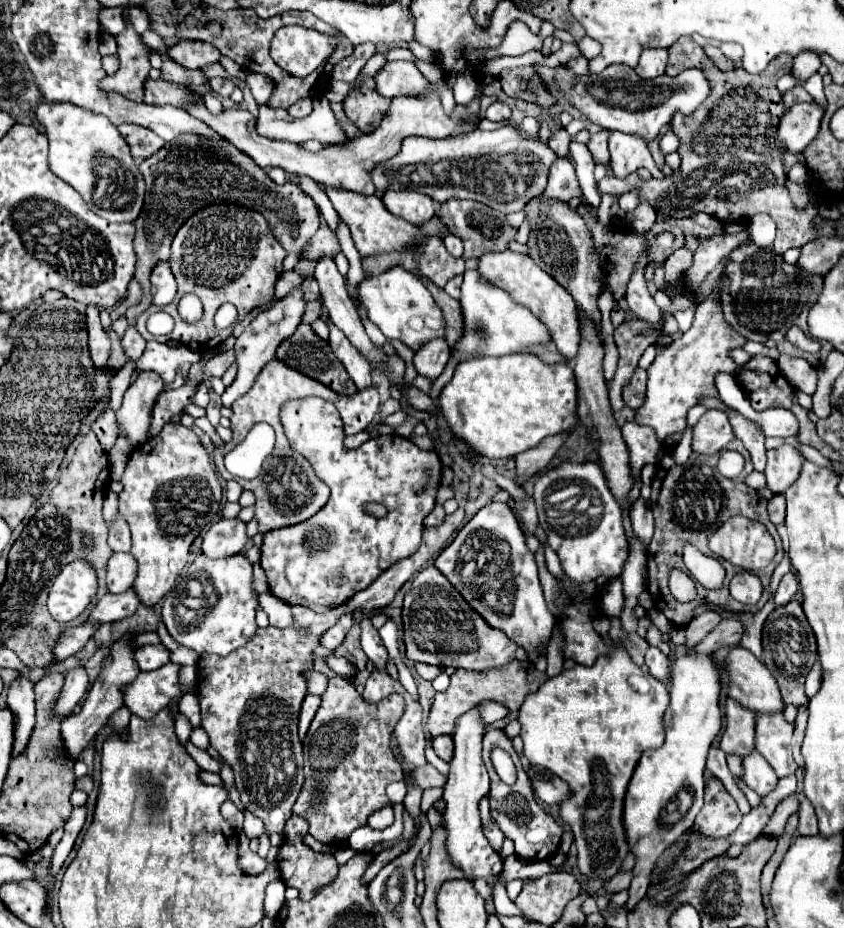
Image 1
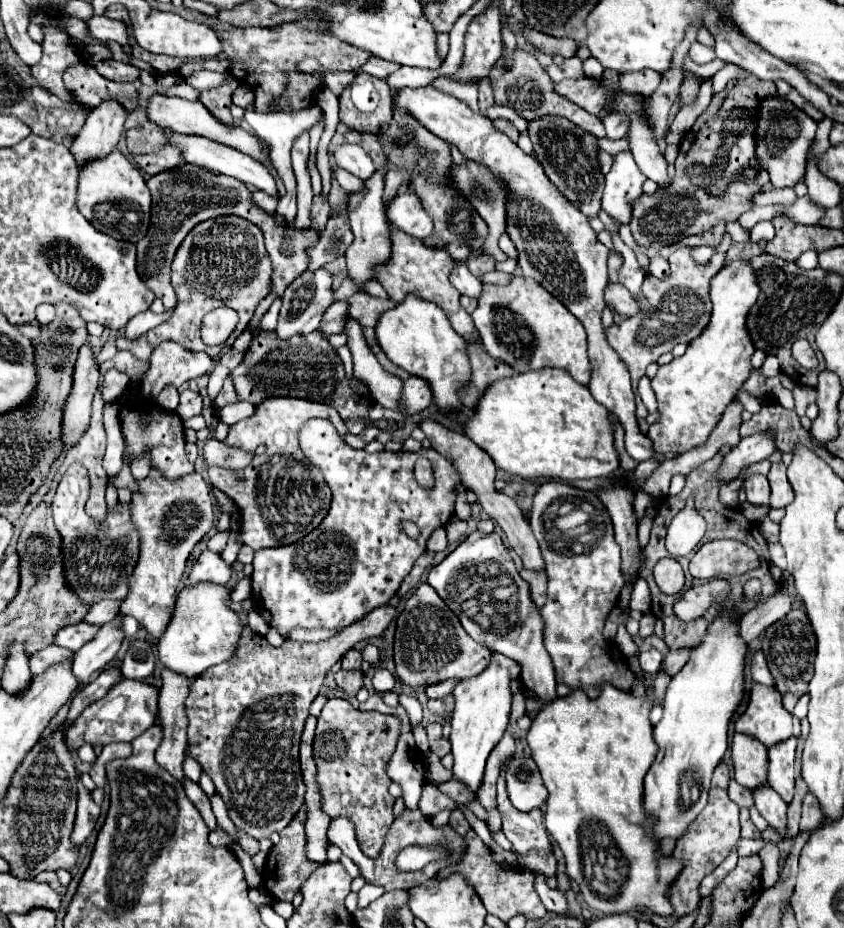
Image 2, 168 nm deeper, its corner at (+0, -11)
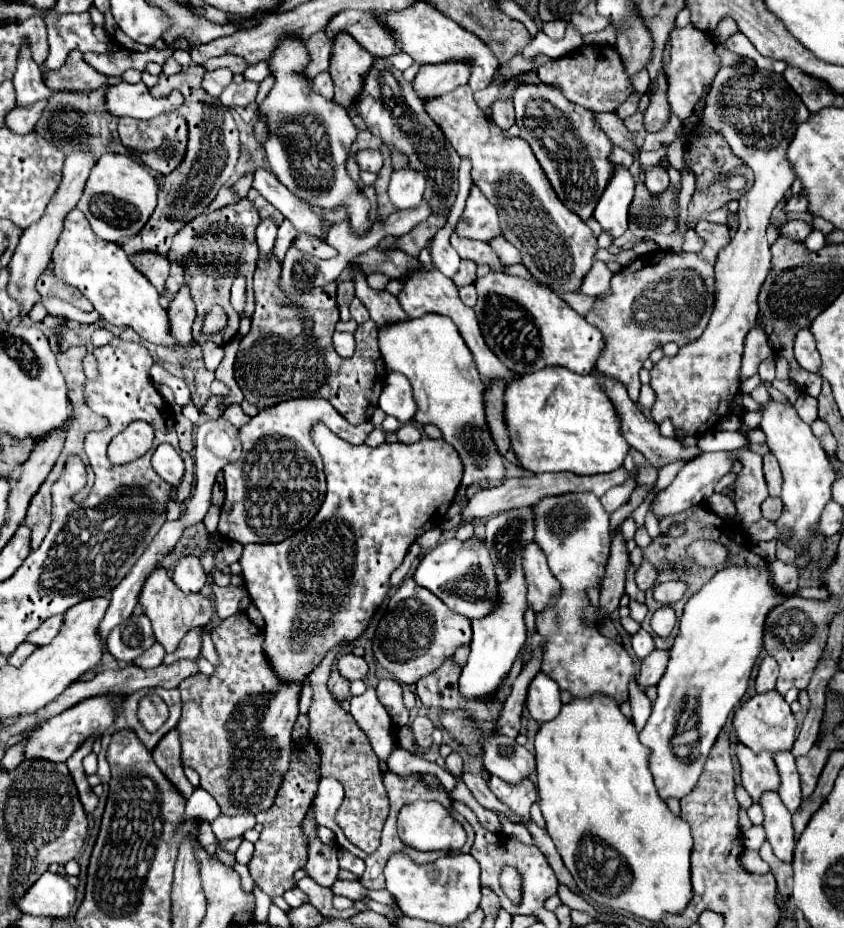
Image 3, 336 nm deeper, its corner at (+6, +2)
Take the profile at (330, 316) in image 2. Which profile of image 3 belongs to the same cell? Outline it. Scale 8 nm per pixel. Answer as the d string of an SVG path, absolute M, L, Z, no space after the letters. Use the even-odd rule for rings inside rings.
M340 281L338 283L338 307L340 307L340 319L342 321L348 321L350 319L350 311L348 311L348 305L354 297L354 285L352 281Z

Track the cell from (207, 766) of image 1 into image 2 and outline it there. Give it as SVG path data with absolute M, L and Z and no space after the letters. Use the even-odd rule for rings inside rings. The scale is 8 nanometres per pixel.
M215 792L209 800L211 801L212 811L217 819L217 825L220 826L234 842L238 843L238 833L236 827L228 815L228 808L226 807L222 798Z

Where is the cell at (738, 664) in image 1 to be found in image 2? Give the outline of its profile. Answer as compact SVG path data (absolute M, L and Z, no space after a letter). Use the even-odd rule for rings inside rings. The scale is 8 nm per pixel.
M752 682L748 706L736 720L736 732L750 734L766 746L792 736L792 714L784 710L782 696L774 686Z

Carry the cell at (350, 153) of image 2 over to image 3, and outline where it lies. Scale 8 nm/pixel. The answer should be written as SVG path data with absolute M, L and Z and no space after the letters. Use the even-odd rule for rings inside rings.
M362 149L356 153L356 161L360 165L362 171L372 171L372 173L378 173L384 165L384 157L378 149Z

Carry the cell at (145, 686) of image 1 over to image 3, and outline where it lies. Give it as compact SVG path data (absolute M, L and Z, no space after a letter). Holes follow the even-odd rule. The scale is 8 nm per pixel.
M100 695L100 697L84 699L78 705L70 707L68 711L36 725L36 729L32 729L24 737L26 739L24 759L44 759L44 761L52 761L52 763L64 763L88 737L96 737L98 733L104 735L104 731L114 721L116 705L118 705L118 701L114 701L112 695Z

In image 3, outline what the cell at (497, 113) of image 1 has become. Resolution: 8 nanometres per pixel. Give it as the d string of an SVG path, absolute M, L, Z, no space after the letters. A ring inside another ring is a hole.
M496 101L492 107L492 121L496 121L500 129L510 129L516 123L512 101Z

